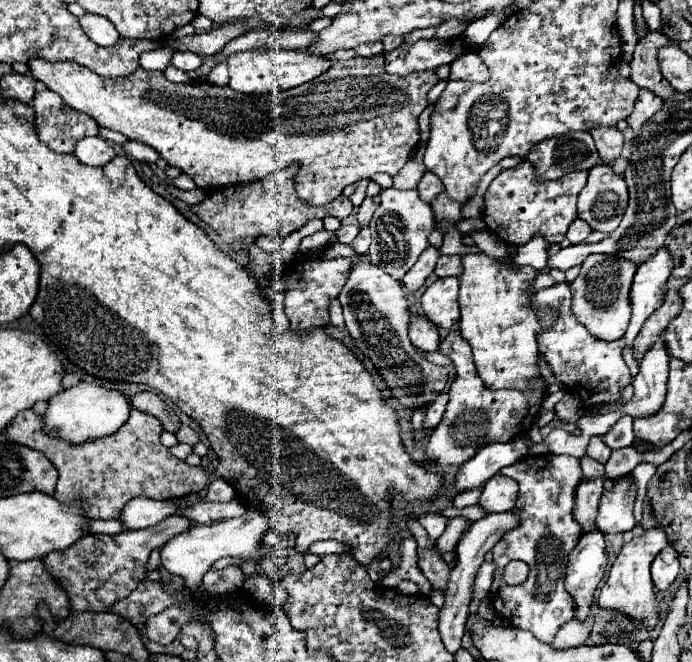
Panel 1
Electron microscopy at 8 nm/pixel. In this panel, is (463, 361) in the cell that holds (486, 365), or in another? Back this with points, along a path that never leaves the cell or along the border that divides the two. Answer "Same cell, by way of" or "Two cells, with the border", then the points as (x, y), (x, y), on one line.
Two cells, with the border (459, 329), (463, 338), (468, 340), (471, 345), (477, 374), (479, 374), (481, 380), (493, 390), (518, 389)

